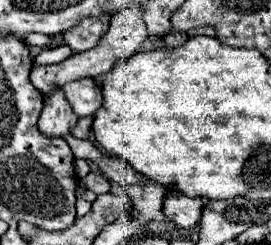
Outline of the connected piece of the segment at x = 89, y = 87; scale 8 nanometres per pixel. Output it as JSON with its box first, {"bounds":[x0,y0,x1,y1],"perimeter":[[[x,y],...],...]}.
{"bounds":[63,78,101,118],"perimeter":[[[91,78],[69,82],[69,84],[65,84],[63,92],[65,92],[65,98],[71,104],[73,112],[79,118],[93,116],[101,108],[101,90],[95,86],[95,82]]]}

